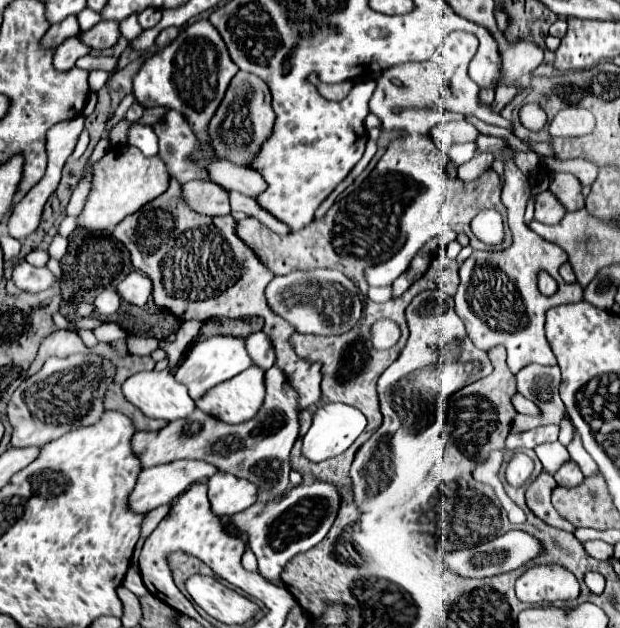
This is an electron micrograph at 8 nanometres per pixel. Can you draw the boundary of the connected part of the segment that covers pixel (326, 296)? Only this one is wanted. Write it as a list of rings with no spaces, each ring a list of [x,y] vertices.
[[[332,269],[294,271],[274,277],[266,287],[266,301],[274,313],[290,321],[300,333],[342,335],[352,329],[362,315],[362,299],[356,285],[344,273]]]

